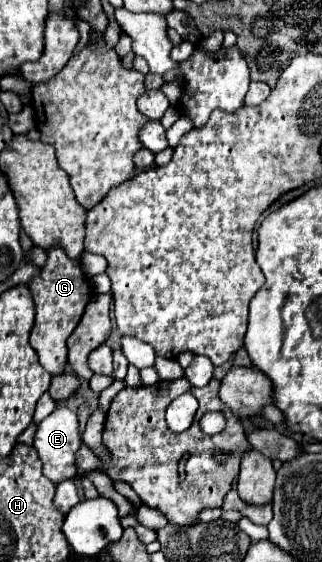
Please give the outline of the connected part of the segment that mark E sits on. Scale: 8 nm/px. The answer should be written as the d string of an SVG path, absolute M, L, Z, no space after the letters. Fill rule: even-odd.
M66 405L56 407L36 429L34 435L34 449L38 451L38 457L44 465L44 475L52 479L52 483L62 483L66 479L76 477L76 451L82 445L80 429L78 429L78 415L68 409Z

